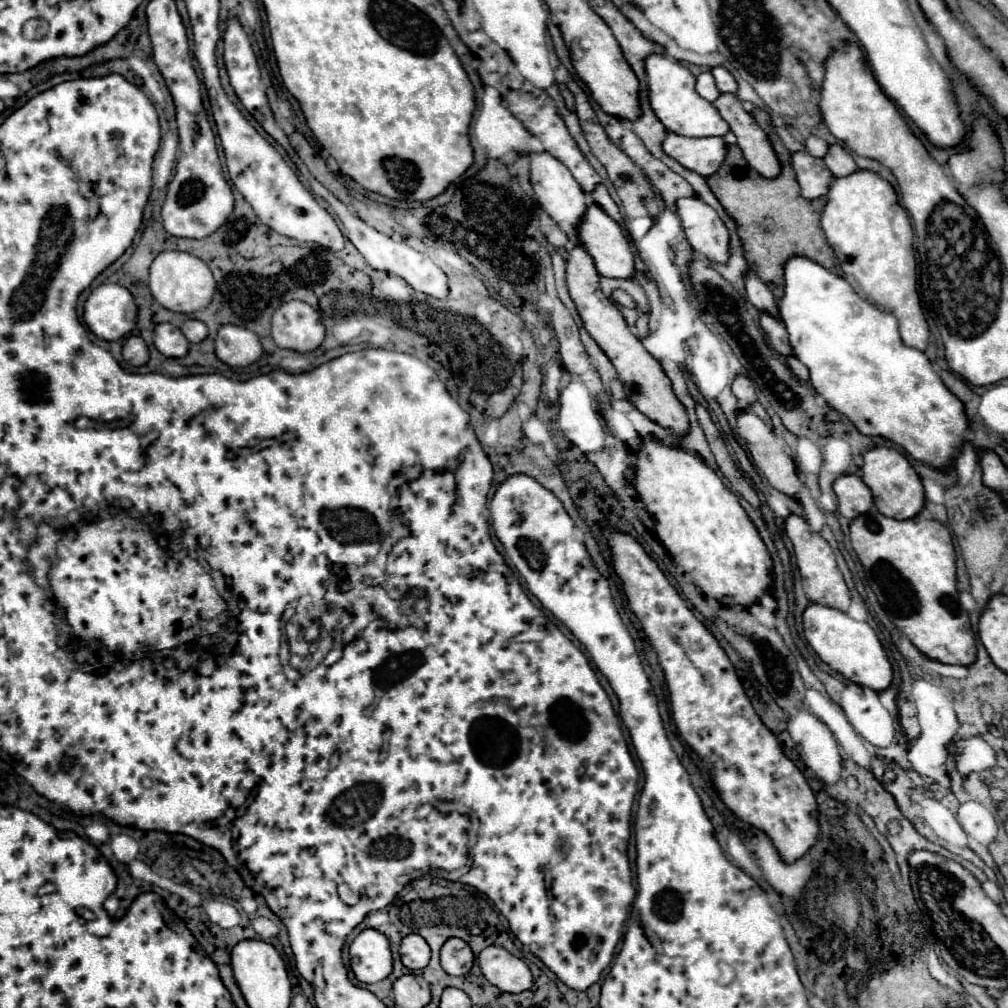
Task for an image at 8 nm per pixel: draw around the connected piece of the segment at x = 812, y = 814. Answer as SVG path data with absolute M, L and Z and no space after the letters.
M606 530L606 540L628 604L658 652L680 736L712 770L724 804L744 822L764 830L786 862L798 860L818 836L818 806L804 774L782 754L774 734L756 716L726 652L696 620L656 562L628 534Z

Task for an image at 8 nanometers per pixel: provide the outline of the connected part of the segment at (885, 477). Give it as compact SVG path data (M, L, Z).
M886 446L868 450L866 454L862 454L860 472L862 472L864 484L874 494L874 506L884 516L896 518L896 520L908 520L908 518L914 518L922 510L926 500L924 500L924 488L922 488L920 476L898 450L886 448Z

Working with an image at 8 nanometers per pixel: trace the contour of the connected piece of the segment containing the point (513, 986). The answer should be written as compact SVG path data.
M500 946L484 948L478 956L478 964L484 978L502 992L518 994L532 986L532 974L526 962Z

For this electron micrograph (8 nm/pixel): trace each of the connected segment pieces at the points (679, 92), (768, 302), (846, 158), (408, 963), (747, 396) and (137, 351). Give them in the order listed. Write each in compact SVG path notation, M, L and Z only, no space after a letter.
M650 54L646 58L646 78L648 78L648 100L656 114L656 118L664 124L668 132L680 136L724 136L730 126L722 120L718 110L698 96L694 90L696 78L694 74L676 60L670 60L662 54Z
M752 272L744 274L744 288L746 288L746 300L760 312L770 312L772 316L778 316L778 304L768 290L768 286Z
M834 144L834 146L828 148L828 154L824 156L824 162L826 162L828 170L830 170L836 178L854 174L854 172L858 170L856 164L854 164L854 160L852 160L852 156L850 156L850 154L844 150L844 146L840 146L840 144Z
M408 934L400 944L402 964L410 970L420 970L430 962L430 946L418 934Z
M736 376L734 384L732 384L732 392L734 396L742 402L742 404L752 404L756 402L756 392L754 392L754 386L752 382L746 378L746 376Z
M130 336L126 342L124 342L124 348L122 348L122 356L128 364L132 366L142 366L148 362L148 348L144 344L144 340L140 336Z

